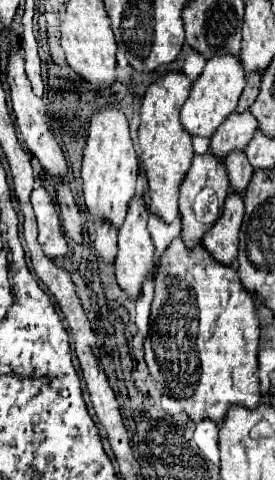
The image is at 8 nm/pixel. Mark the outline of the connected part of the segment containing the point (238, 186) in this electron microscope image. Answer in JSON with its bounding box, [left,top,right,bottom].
[228,153,254,193]

